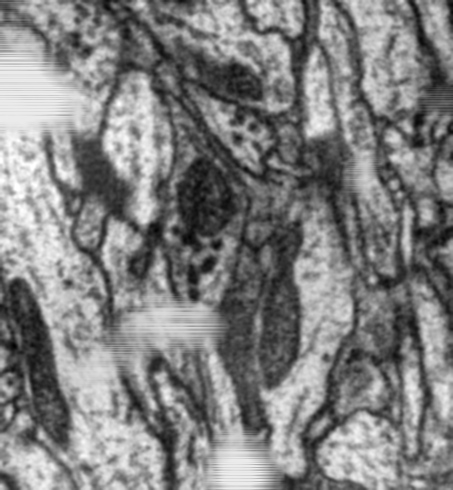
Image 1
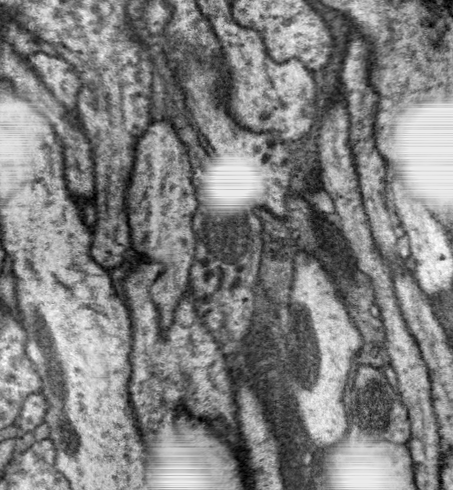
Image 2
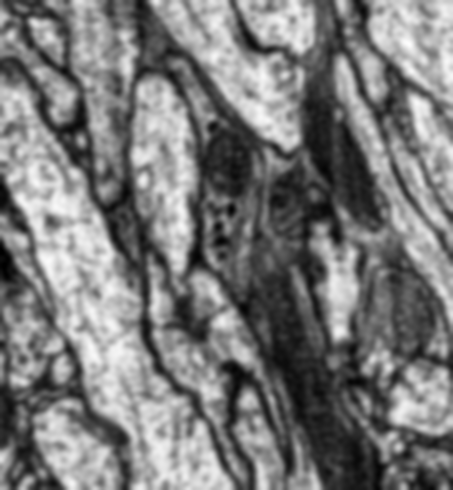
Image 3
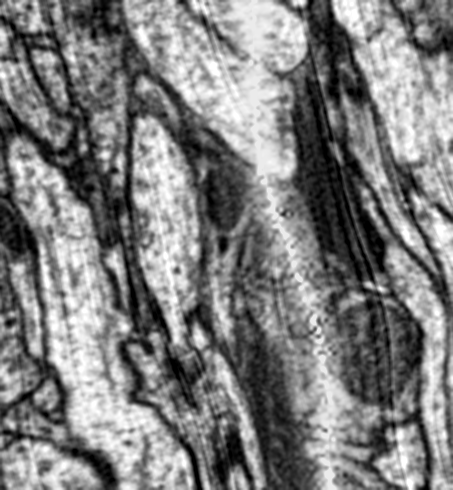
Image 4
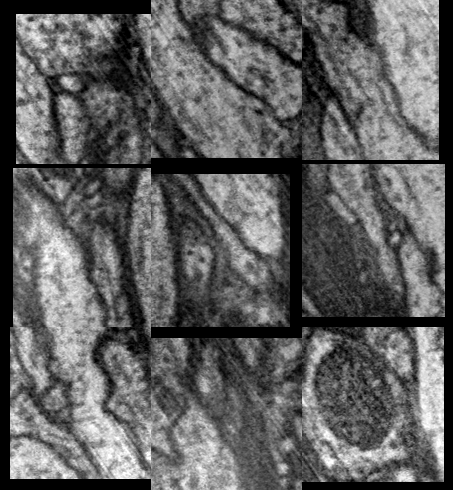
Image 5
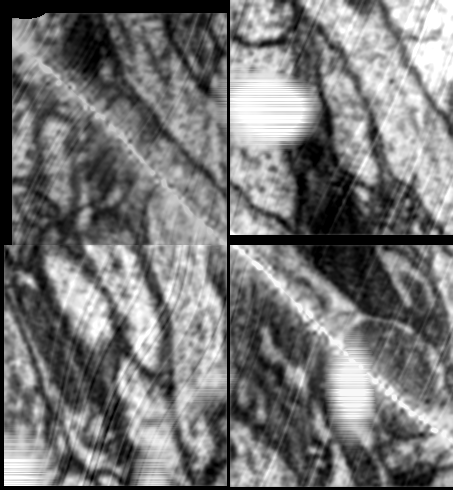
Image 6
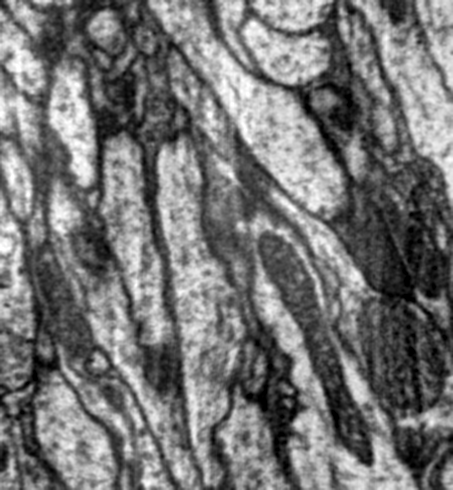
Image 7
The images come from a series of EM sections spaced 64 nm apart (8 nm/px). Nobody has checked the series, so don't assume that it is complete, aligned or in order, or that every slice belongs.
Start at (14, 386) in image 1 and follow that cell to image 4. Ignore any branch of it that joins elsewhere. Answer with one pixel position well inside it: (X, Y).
(47, 398)

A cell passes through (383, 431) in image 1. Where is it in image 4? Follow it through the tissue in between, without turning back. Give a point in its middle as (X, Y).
(404, 463)

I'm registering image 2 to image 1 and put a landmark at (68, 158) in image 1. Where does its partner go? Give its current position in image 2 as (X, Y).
(88, 181)

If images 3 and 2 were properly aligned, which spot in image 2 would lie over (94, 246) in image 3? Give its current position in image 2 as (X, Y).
(83, 290)

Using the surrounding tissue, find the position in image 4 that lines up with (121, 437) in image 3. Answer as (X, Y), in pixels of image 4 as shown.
(96, 475)

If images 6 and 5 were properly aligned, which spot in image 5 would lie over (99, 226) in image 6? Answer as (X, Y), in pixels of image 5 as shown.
(95, 204)

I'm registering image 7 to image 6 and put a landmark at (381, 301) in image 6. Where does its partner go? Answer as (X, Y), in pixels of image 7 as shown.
(390, 277)

